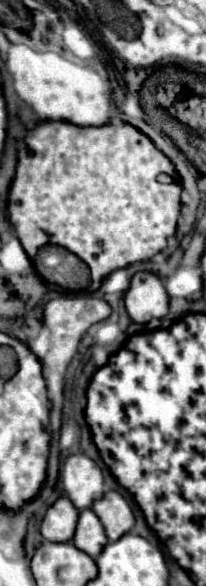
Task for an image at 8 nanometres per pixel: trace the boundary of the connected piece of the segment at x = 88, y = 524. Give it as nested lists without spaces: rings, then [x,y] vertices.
[[[87,508],[87,510],[79,512],[77,530],[75,530],[75,536],[73,536],[71,542],[79,550],[89,554],[91,558],[97,558],[97,552],[101,552],[101,548],[107,544],[107,536],[105,536],[103,524],[97,520],[93,510]]]

